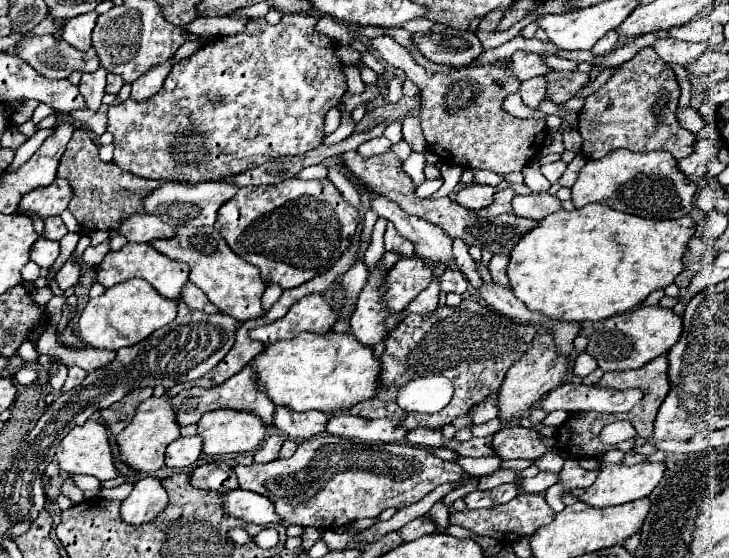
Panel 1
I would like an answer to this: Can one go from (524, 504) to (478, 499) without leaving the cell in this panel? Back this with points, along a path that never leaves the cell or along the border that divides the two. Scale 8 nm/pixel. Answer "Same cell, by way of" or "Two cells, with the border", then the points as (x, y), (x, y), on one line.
Two cells, with the border (467, 508), (471, 510), (491, 509), (503, 505), (508, 501), (514, 500), (516, 496), (520, 493)

